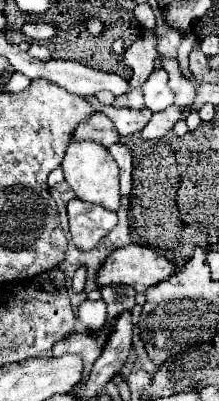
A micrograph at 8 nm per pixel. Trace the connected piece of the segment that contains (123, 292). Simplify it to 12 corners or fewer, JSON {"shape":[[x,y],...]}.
{"shape":[[102,287],[108,303],[108,321],[120,311],[132,309],[136,291],[132,287]]}

